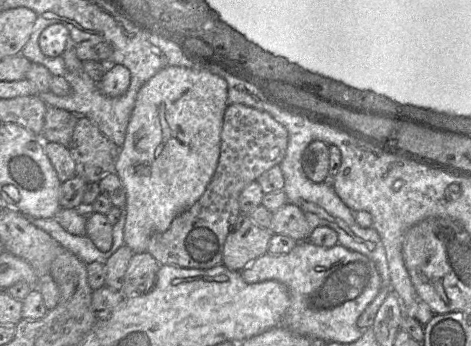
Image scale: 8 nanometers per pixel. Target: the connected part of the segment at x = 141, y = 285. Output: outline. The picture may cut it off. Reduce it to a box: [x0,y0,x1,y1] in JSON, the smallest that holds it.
[122,252,160,297]

